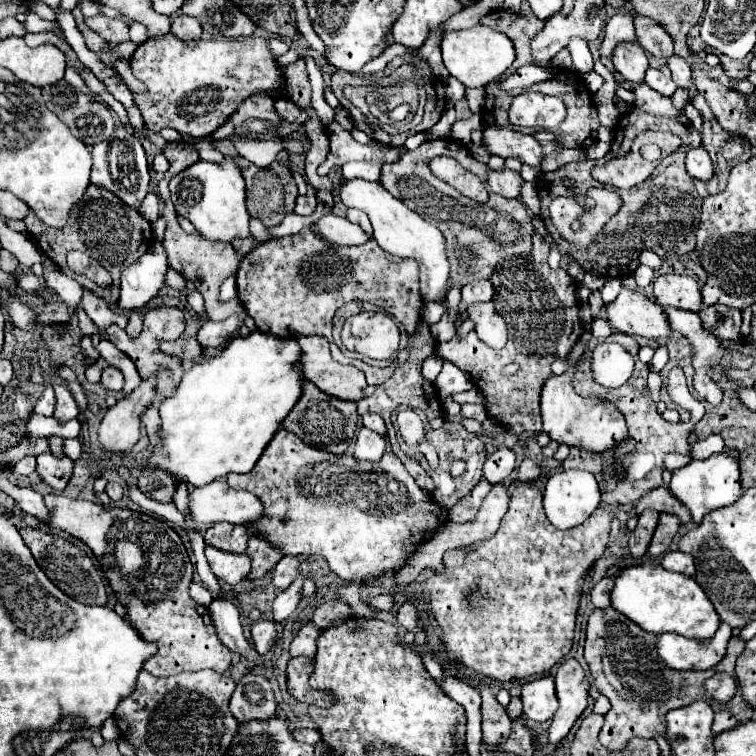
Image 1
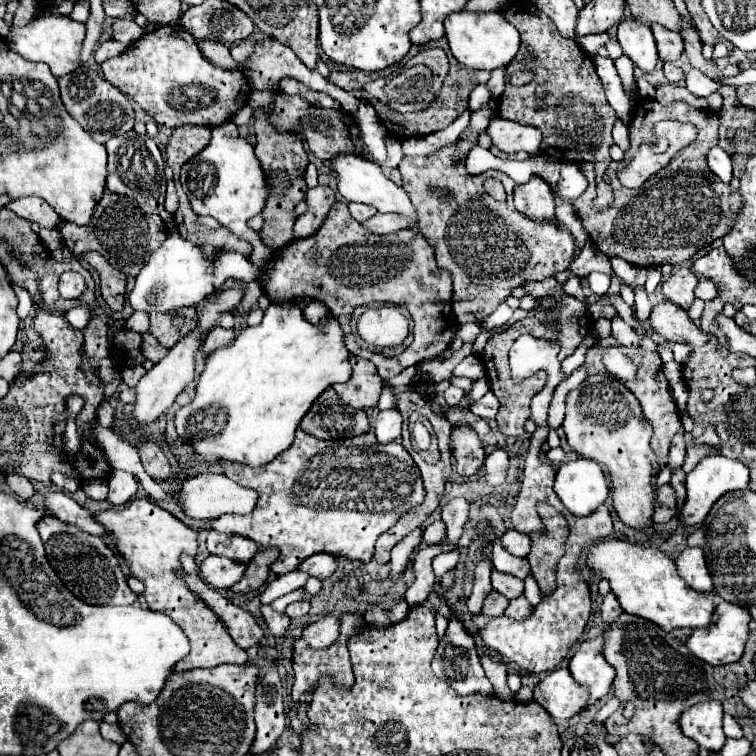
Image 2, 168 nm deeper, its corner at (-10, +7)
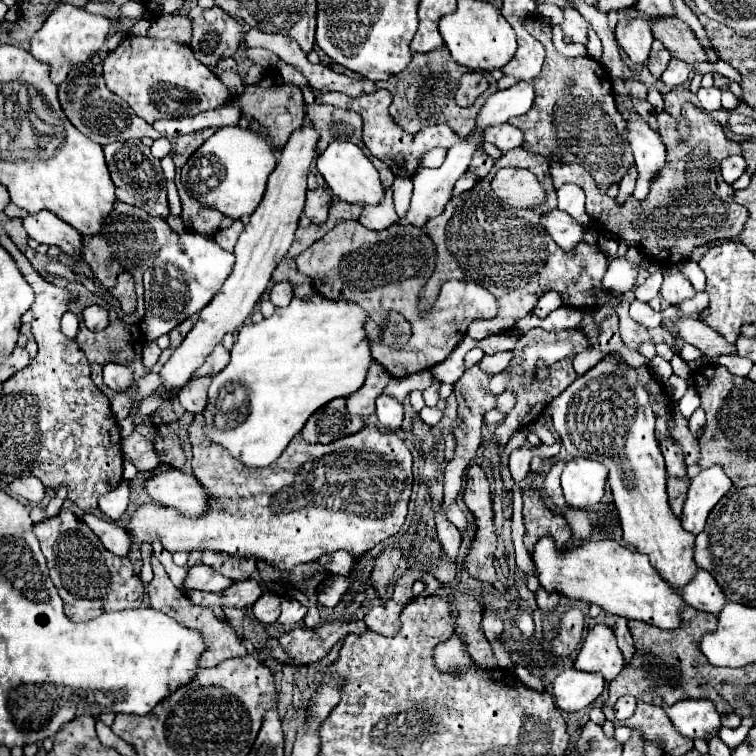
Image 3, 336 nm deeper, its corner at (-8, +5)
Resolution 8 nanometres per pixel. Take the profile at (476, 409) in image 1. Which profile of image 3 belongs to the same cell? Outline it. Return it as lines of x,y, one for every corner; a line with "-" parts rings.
502,392
502,394
498,394
494,408
496,408
498,412
508,414
508,412
514,408
514,394
512,394
512,392

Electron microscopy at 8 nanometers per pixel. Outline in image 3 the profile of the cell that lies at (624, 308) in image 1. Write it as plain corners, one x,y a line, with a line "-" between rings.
680,318
674,322
676,334
682,342
696,346
706,356
720,356
720,354
734,354
734,344
728,344
718,332
710,326
702,324
698,318

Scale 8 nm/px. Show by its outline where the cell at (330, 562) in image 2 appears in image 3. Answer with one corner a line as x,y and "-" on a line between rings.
338,550
338,552
332,552
332,556
322,556
318,564
322,564
324,570
332,576
346,576
354,566
354,556

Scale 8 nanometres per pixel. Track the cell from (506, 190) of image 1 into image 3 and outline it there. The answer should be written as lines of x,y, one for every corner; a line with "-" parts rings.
558,208
544,214
540,218
540,224
554,238
554,242
564,250
572,250
582,240
582,234
584,234
584,228
572,216

